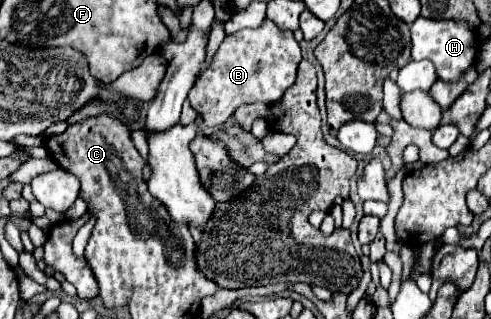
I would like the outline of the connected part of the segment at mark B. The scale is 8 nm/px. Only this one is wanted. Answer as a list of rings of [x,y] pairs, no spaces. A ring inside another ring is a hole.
[[[265,19],[257,29],[241,29],[225,37],[211,65],[189,91],[189,103],[203,117],[207,127],[221,127],[243,103],[279,101],[285,89],[295,83],[299,61],[301,49],[293,39],[293,33],[281,31],[273,21]]]

